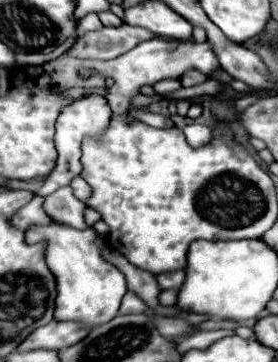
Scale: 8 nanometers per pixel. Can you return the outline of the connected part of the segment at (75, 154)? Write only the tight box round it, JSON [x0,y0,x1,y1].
[35,95,111,195]

